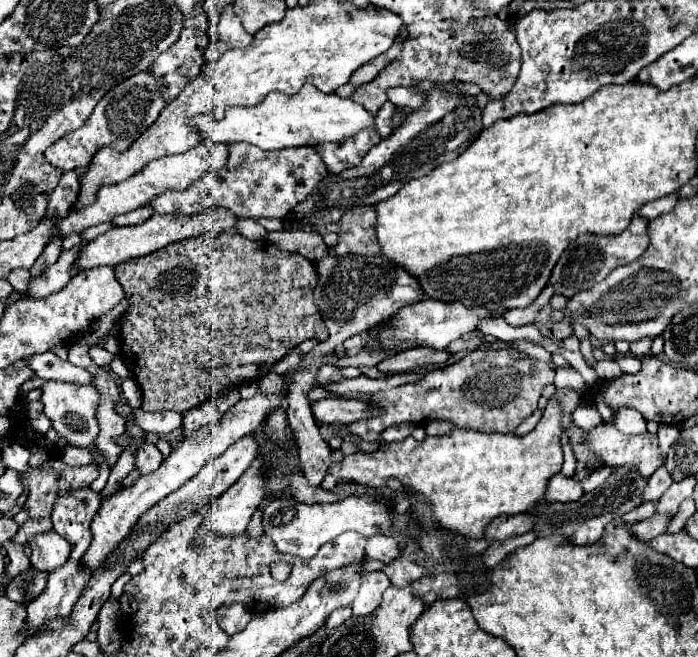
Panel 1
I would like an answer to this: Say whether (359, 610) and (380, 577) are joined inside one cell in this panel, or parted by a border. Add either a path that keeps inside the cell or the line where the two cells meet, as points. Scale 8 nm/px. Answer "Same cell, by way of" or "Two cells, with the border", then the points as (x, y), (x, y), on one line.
Same cell, by way of (372, 582)

